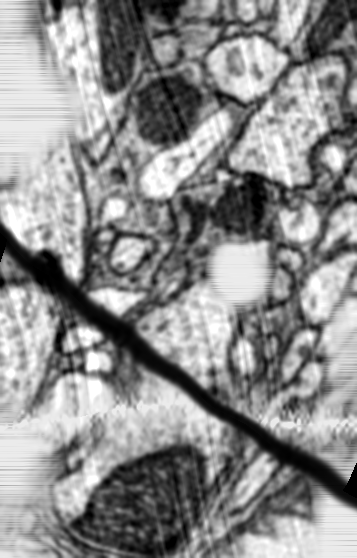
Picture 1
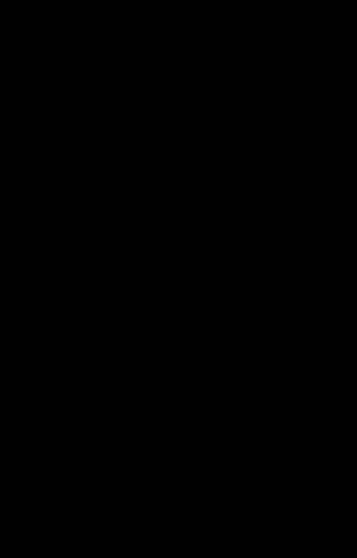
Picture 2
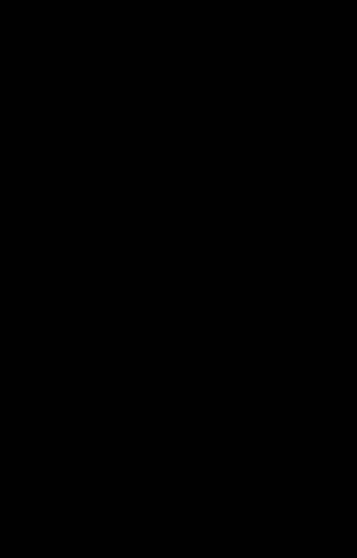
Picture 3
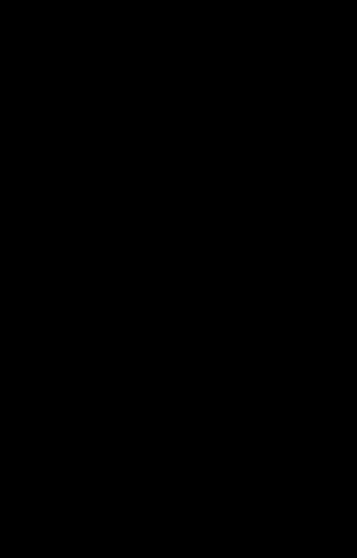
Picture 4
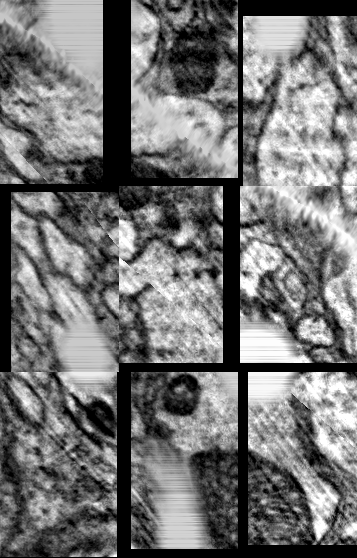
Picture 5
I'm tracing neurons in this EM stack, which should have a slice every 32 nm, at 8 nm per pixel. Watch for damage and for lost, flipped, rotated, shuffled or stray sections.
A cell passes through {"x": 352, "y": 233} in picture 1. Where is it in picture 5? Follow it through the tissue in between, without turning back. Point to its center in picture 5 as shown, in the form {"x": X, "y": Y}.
{"x": 73, "y": 261}

